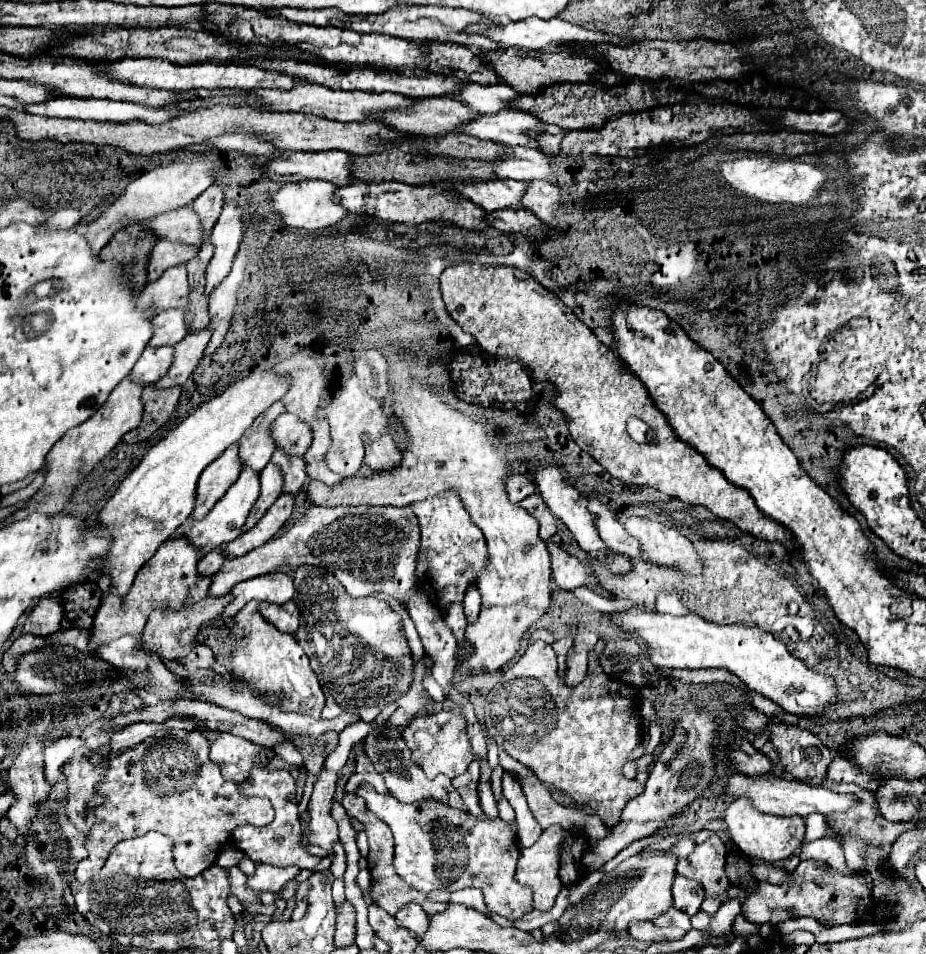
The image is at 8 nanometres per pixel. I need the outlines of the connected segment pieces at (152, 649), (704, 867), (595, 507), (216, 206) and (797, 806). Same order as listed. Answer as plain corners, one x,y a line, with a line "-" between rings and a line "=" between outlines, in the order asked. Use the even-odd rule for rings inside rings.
230,594
228,596
222,596
222,598
204,598
204,600
196,602
194,606
186,606
182,610
158,610
158,612
150,614
148,624
146,624
146,630
142,634
144,650
150,652
150,654
168,658
168,660
186,658
190,654
190,650
194,648
194,644
196,644
196,638
198,638
200,628
206,622
218,618
218,614
222,612
222,608
226,604
230,604
=
712,834
702,844
696,844
694,852
680,858
678,874
696,880
706,896
718,896
720,902
728,902
730,896
726,894
730,882
724,872
726,866
726,848
722,840
-
718,842
718,846
716,846
=
588,498
588,508
592,514
598,516
596,528
600,532
600,538
606,542
606,546
610,546
610,550
620,552
632,560
642,558
638,540
630,538
630,534
626,534
624,526
616,520
614,512
610,512
604,502
600,502
598,498
=
210,186
192,202
192,210
200,216
202,222
202,232
204,232
202,242
210,240
210,232
222,212
222,204
224,204
224,194
220,186
=
732,774
726,778
726,786
724,786
724,794
734,796
734,798
748,798
756,810
764,812
764,814
774,814
774,816
802,816
806,818
812,812
818,814
830,814
830,812
842,812
848,810
852,804
852,796
844,796
844,794
836,794
826,790
824,786
810,786
798,780
786,780
786,778
776,778
772,774
766,776
746,776
746,774

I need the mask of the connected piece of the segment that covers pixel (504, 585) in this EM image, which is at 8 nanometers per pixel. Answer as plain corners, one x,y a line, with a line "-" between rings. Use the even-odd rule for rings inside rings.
398,352
398,354
386,354
388,358
388,378
394,388
394,412
400,416
400,420
406,424
406,430
410,434
410,444
402,454
402,464
394,470
382,472
382,474
372,474
366,478
344,478
342,482
328,486
320,480
310,480
308,482
308,500
314,506
358,506
358,504
392,504
392,506
406,506
418,500
426,500
430,496
442,494
446,490
456,490
464,508
472,516
472,522
484,532
486,542
488,542
488,554
490,562
486,570
478,576
478,590
482,594
482,612
476,624
470,624
466,628
466,640
472,646
472,654
468,660
460,662
456,666
456,674
452,682
460,682
468,678
470,670
480,670
486,668
488,672
500,670
504,664
508,664
520,650
520,640
522,636
530,630
534,622
542,618
546,608
552,602
552,588
550,588
550,556
546,550
546,544
538,536
538,522
526,514
518,504
510,504
506,498
506,490
502,484
502,478
508,472
508,464
500,458
496,448
486,438
484,428
464,416
460,410
454,410
448,406
440,396
434,394
434,390
420,386
414,378
410,378
410,364
412,364
412,354
410,352
-
532,544
532,550
524,550
524,546

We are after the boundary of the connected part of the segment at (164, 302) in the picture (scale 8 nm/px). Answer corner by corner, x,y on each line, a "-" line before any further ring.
174,266
166,270
156,282
148,282
142,294
138,296
140,310
170,310
186,308
188,302
188,274
186,266

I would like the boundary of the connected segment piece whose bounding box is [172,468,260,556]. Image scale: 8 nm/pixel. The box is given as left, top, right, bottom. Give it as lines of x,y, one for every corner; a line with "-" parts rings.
250,468
242,470
242,472
240,472
240,478
228,488
228,492
220,498
220,502
210,510
210,514
208,514
206,518
202,518
202,520
192,520
192,518
188,518
172,536
174,536
174,538
184,536
194,548
200,550
202,556
206,556
210,550
218,548
220,544
232,542
234,538
240,536
240,530
242,530
242,526
244,526
244,522
246,522
246,518
248,518
250,508
254,506
254,502
256,502
256,498
258,498
258,492
260,492
258,476
256,476

